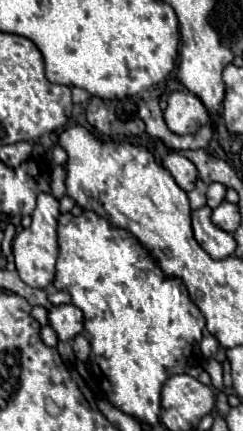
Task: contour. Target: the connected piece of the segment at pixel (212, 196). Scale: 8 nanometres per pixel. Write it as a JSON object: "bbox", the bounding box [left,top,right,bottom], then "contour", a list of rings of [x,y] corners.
{"bbox":[207,183,227,209],"contour":[[[211,183],[211,185],[209,185],[209,191],[207,191],[207,205],[209,205],[211,209],[219,207],[219,203],[225,201],[225,191],[227,191],[227,189],[225,189],[221,183]]]}

